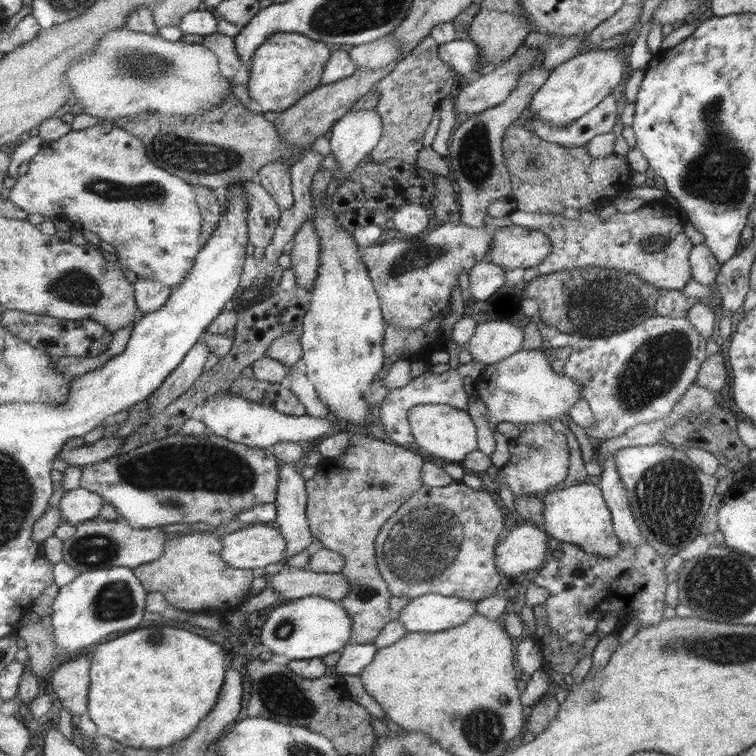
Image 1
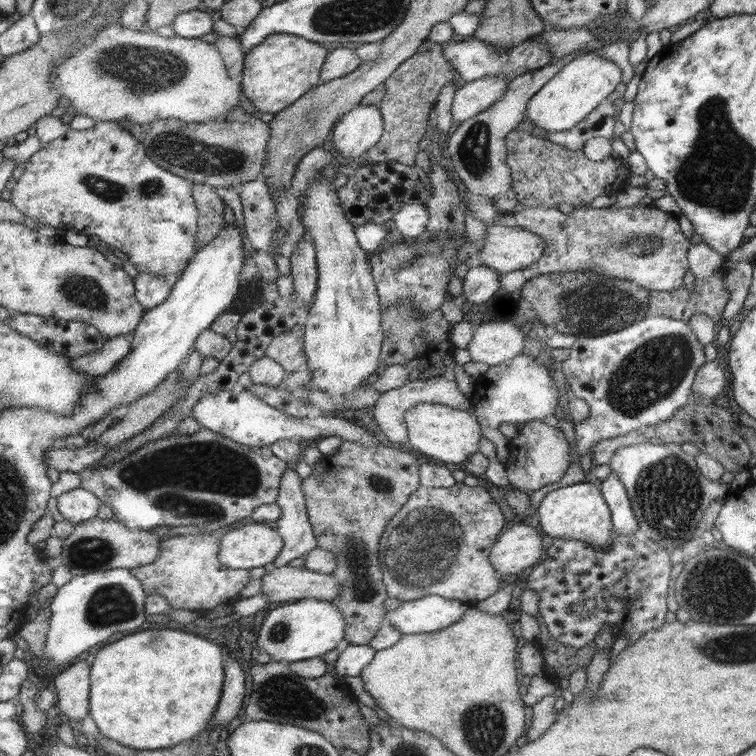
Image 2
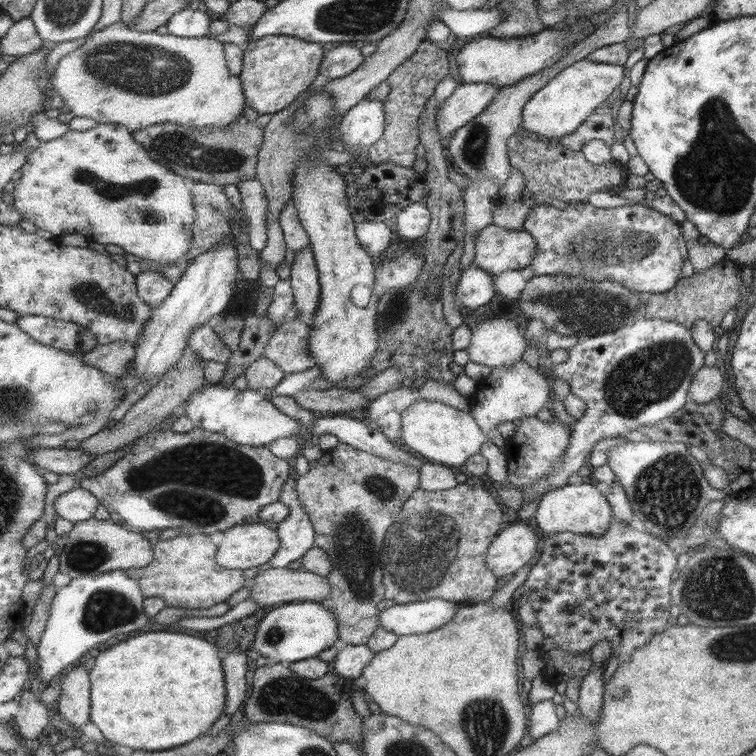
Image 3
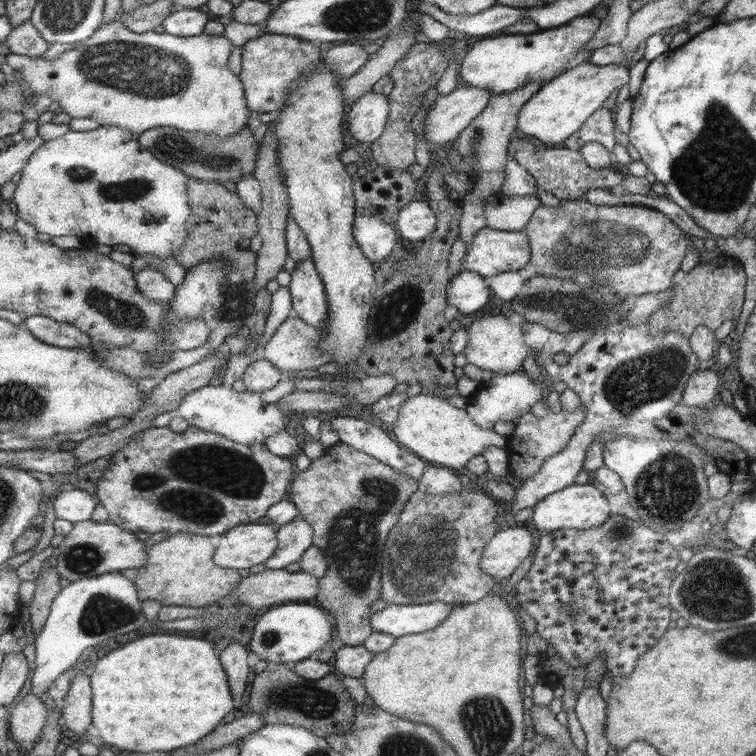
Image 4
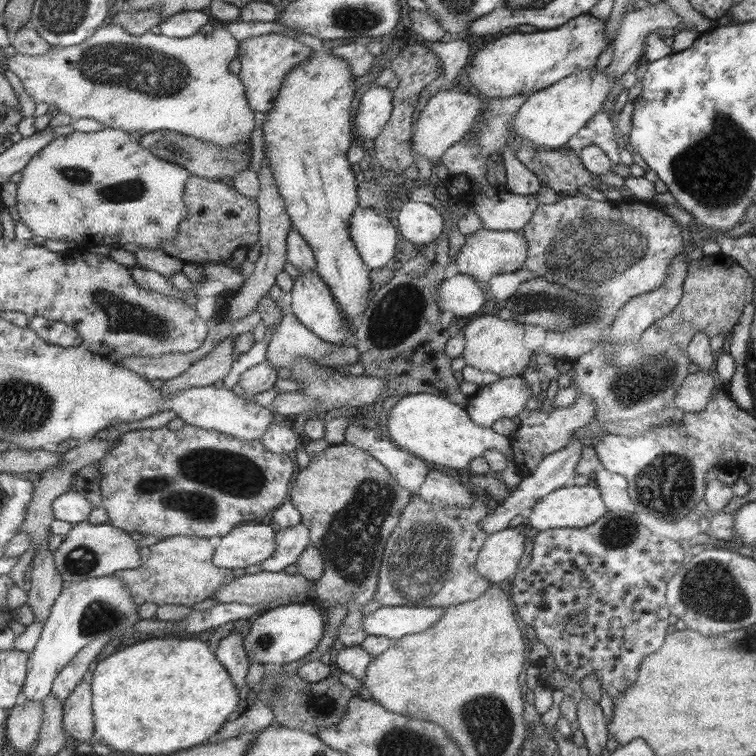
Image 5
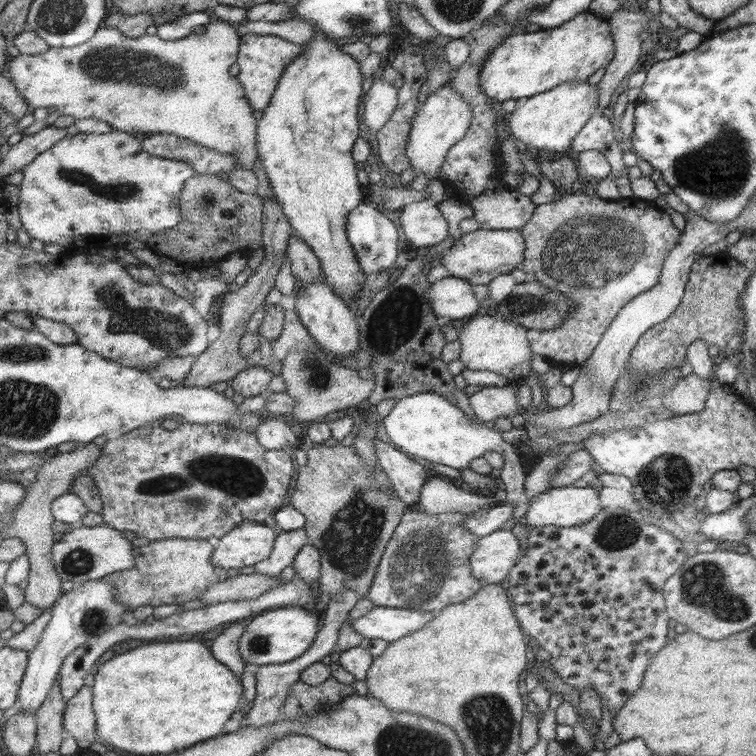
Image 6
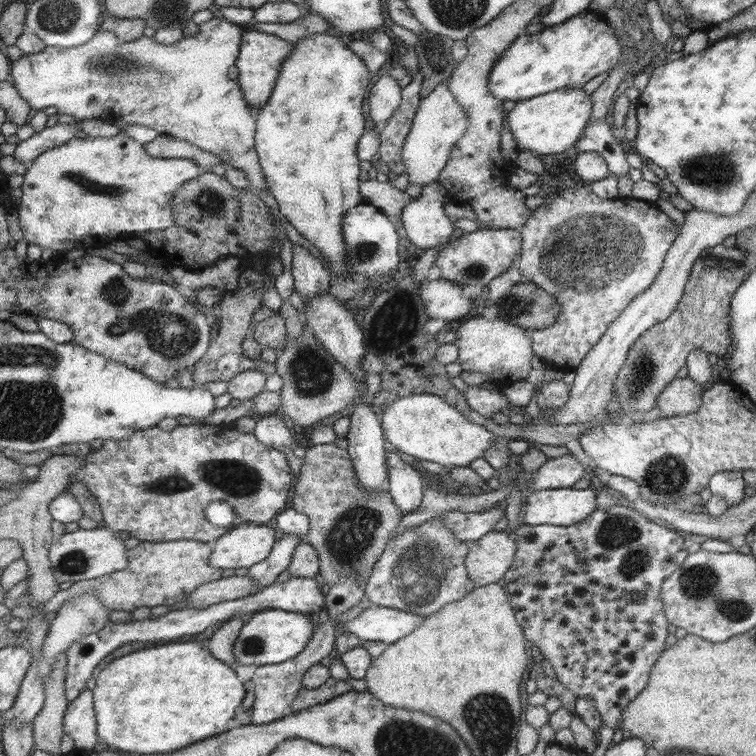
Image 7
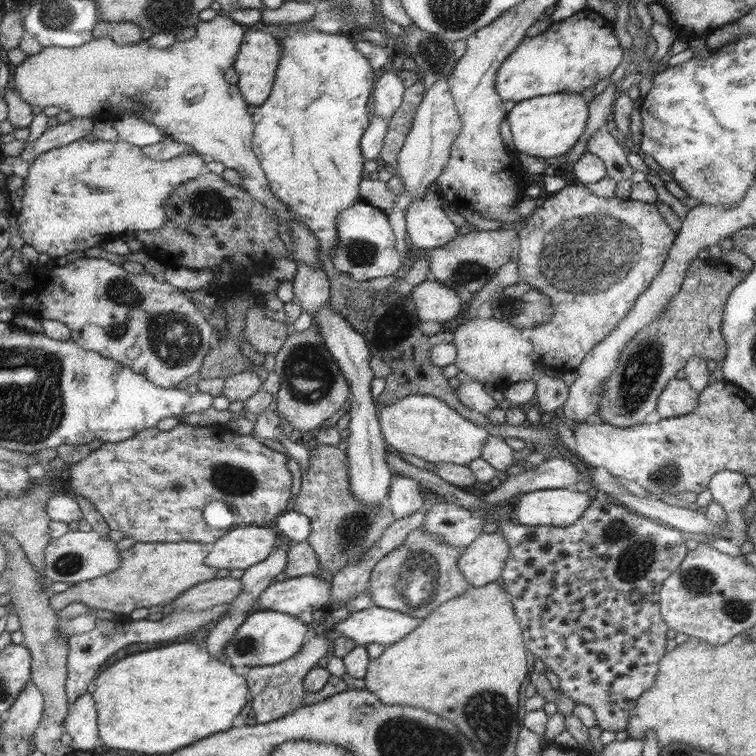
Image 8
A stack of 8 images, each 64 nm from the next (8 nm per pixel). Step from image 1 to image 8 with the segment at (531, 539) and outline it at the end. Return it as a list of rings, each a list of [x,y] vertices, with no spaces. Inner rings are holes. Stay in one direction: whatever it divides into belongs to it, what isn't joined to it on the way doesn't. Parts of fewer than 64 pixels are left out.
[[[480,533],[459,555],[458,568],[471,587],[498,582],[506,565],[510,546],[495,533]]]

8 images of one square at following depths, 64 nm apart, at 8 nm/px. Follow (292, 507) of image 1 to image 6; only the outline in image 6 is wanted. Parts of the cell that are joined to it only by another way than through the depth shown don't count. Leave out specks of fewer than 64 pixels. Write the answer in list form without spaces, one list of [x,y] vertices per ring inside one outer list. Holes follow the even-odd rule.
[[[304,527],[287,532],[281,531],[275,537],[274,550],[265,561],[260,561],[253,566],[253,574],[279,577],[282,571],[294,563],[295,556],[308,540]]]

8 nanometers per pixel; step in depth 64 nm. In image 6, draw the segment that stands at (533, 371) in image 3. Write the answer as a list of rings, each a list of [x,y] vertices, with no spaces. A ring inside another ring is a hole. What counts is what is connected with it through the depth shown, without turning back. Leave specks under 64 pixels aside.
[[[507,382],[499,387],[481,387],[475,393],[468,395],[468,403],[472,408],[474,417],[481,422],[493,423],[495,419],[499,419],[500,416],[512,416],[521,410],[518,396],[516,395],[518,390],[517,382]]]

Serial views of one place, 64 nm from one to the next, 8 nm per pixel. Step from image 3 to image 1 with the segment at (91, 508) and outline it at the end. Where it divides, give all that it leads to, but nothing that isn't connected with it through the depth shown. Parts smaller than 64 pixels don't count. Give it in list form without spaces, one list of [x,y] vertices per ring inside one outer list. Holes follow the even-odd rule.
[[[79,487],[65,492],[58,507],[64,514],[65,520],[77,526],[99,516],[104,503],[105,501],[99,494]]]

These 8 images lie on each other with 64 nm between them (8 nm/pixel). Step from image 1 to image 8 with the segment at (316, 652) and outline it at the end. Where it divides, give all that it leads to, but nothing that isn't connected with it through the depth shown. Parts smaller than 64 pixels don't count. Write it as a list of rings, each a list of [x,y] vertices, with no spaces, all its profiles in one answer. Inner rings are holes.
[[[257,610],[247,616],[234,638],[226,644],[223,662],[229,662],[237,667],[258,667],[282,663],[283,660],[298,654],[302,648],[305,632],[307,632],[307,626],[299,617],[272,610]]]

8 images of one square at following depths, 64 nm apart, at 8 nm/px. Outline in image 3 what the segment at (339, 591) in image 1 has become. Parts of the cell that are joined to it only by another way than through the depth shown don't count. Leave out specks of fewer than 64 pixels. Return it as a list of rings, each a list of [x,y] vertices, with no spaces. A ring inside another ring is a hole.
[[[270,568],[247,581],[251,598],[259,607],[299,601],[320,602],[330,595],[330,584],[325,577],[289,568]]]

